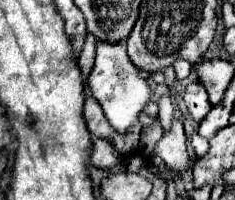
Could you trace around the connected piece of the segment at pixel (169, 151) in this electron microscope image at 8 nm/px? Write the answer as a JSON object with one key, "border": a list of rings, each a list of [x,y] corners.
{"border":[[[175,118],[173,120],[173,126],[171,126],[171,132],[165,134],[157,148],[155,148],[155,154],[161,156],[161,160],[175,172],[183,174],[185,170],[193,170],[193,160],[189,158],[187,154],[187,146],[185,146],[185,132],[183,132],[183,124]]]}

